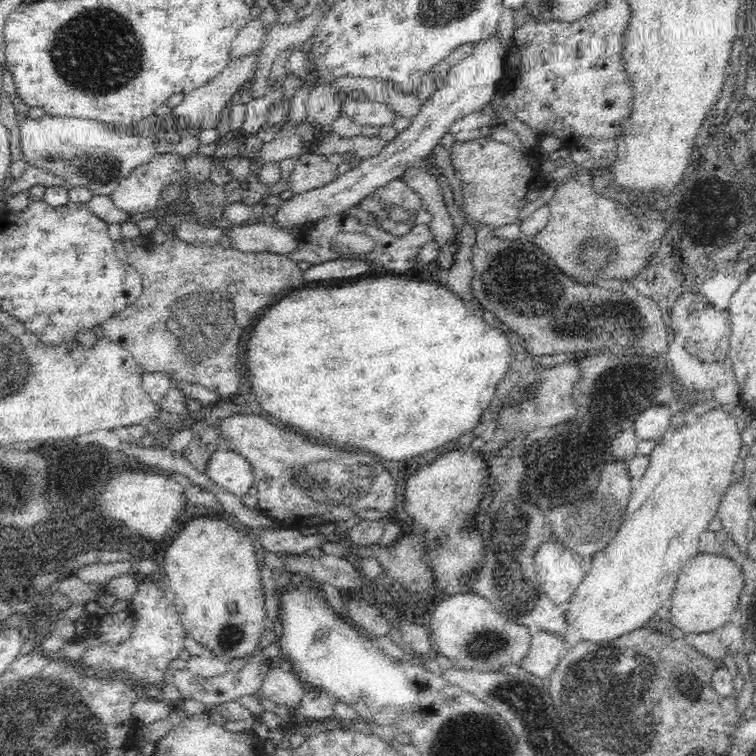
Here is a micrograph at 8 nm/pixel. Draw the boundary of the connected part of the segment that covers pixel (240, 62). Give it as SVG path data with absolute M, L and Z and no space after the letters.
M257 49L249 56L244 56L243 58L230 62L228 66L220 72L217 78L210 80L205 86L200 86L200 88L196 90L192 90L190 94L184 97L184 100L182 100L178 106L169 111L171 111L174 116L184 116L188 118L188 121L196 128L203 130L218 129L225 121L222 109L244 84L251 82L252 78L254 78L261 55L261 49Z

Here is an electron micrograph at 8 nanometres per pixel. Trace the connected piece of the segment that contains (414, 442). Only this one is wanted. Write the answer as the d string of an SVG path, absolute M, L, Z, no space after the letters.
M380 273L378 276L364 276L362 278L364 278L364 280L356 278L356 282L342 284L342 286L334 286L334 288L316 286L316 288L292 290L286 294L286 298L281 298L280 302L274 303L274 306L272 306L270 310L267 310L266 314L258 320L258 324L254 326L254 330L249 334L248 342L243 343L248 344L246 358L244 358L244 360L246 360L246 366L243 365L243 370L246 368L246 372L244 373L246 373L246 376L250 376L250 384L252 384L252 388L254 388L256 400L258 400L258 404L262 406L262 410L266 410L268 414L272 414L272 416L278 418L280 422L286 422L286 424L290 424L290 426L296 426L296 428L300 428L300 430L304 430L304 432L310 432L310 434L312 434L312 432L322 432L322 436L326 436L328 440L332 440L332 442L336 442L336 444L358 446L358 448L364 448L364 450L368 450L368 452L374 452L374 454L378 454L378 456L382 456L382 458L386 458L386 460L406 460L406 458L412 458L412 456L416 456L416 454L424 454L424 452L428 452L428 450L434 450L434 448L438 448L438 446L444 446L446 442L456 440L456 438L460 438L462 434L474 430L474 426L478 426L478 422L480 422L482 412L488 408L490 400L492 400L492 396L494 396L494 392L496 392L496 387L500 384L500 380L507 374L506 372L508 372L512 360L516 360L516 352L512 350L512 340L514 340L514 336L512 336L510 332L506 332L506 329L500 332L498 328L492 328L492 326L484 324L484 320L482 320L474 310L470 310L460 296L450 291L442 281L428 280L422 282L422 280L415 280L414 278L401 278L399 274L391 273Z

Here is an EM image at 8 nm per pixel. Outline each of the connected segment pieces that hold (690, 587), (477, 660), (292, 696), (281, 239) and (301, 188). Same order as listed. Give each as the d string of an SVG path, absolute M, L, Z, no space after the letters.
M713 552L700 553L691 557L678 576L671 594L670 616L668 620L686 634L702 634L702 632L719 632L728 624L732 613L739 606L740 592L744 586L744 576L740 560L732 560Z
M460 594L444 596L435 599L431 605L431 611L427 614L429 618L428 629L431 636L433 653L446 656L459 670L478 670L480 672L500 672L502 666L516 664L528 654L531 638L534 630L523 624L518 624L512 619L506 618L494 609L488 599L476 594Z
M282 667L271 668L267 673L258 692L264 698L284 707L294 708L298 706L305 694L304 685L298 679L298 676L290 669L284 671Z
M263 222L223 229L223 235L228 236L231 248L250 252L266 251L282 255L296 250L299 241L297 235Z
M303 153L286 177L286 190L297 195L324 186L336 180L336 168L337 165L330 163L326 155Z

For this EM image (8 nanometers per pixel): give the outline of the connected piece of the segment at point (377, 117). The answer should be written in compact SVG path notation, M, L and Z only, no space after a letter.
M345 100L340 103L339 112L346 115L352 122L364 126L391 126L394 123L395 112L384 106L383 102L363 100Z

